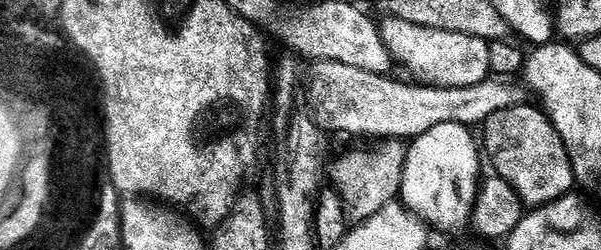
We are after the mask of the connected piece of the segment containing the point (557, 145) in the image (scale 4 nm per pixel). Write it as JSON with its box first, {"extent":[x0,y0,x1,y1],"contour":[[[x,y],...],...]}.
{"extent":[481,106,576,209],"contour":[[[531,106],[510,107],[489,116],[481,129],[483,130],[481,149],[486,160],[488,157],[495,169],[494,174],[500,179],[509,181],[524,206],[534,209],[570,194],[574,190],[576,182],[572,162],[569,161],[569,155],[564,142],[561,140],[561,135],[557,133],[555,126],[553,126],[546,114],[543,114],[537,107],[535,109]]]}

